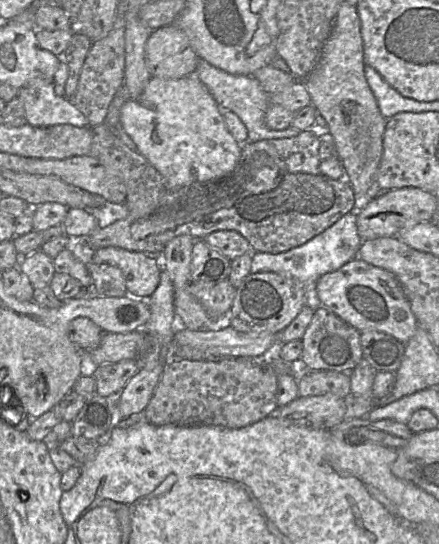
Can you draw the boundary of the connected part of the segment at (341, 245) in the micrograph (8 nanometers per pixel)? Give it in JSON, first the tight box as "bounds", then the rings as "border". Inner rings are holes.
{"bounds":[250,212,362,310],"border":[[[349,212],[338,219],[333,225],[316,235],[303,245],[292,248],[286,252],[270,254],[264,252],[252,252],[250,272],[274,272],[284,276],[291,276],[298,280],[304,289],[305,303],[316,310],[321,306],[317,294],[317,281],[323,275],[338,270],[349,261],[357,258],[362,239],[357,230],[356,212]]]}

